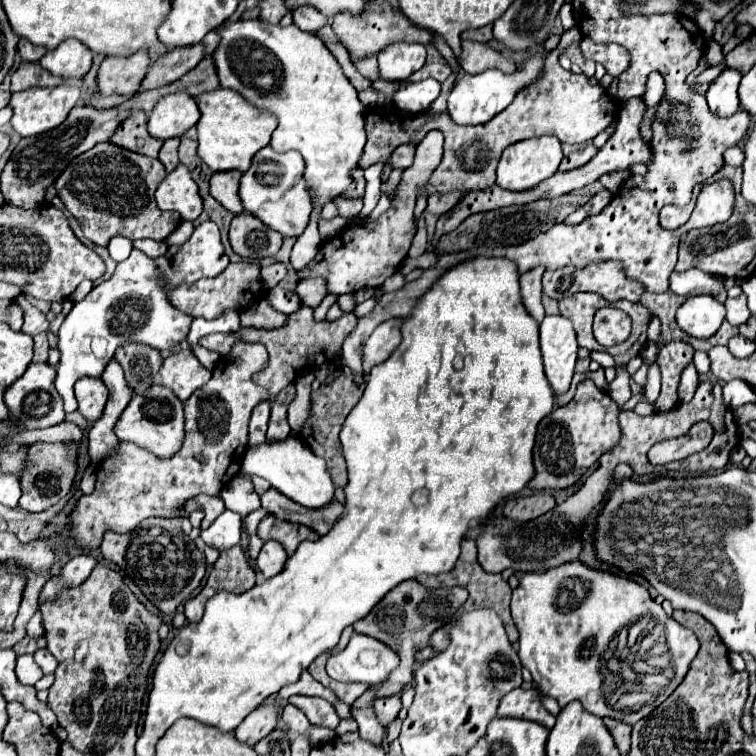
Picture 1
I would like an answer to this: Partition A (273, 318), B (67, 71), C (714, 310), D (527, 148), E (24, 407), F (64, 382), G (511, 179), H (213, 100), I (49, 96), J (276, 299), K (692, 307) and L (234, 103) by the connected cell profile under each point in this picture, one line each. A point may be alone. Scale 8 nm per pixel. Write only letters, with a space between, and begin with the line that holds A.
A
B
C K
D G
E
F
H L
I
J

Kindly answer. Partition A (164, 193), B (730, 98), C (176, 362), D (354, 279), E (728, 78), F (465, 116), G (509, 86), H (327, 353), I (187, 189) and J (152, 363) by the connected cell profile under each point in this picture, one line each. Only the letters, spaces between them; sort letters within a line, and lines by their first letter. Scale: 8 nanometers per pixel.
A I
B E
C
D
F G
H
J

